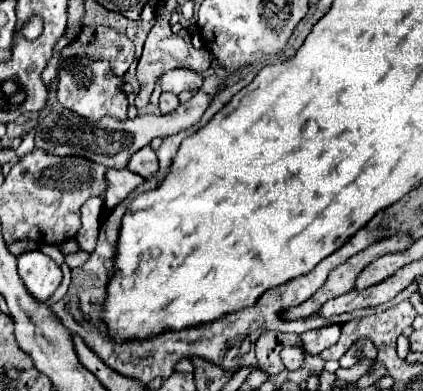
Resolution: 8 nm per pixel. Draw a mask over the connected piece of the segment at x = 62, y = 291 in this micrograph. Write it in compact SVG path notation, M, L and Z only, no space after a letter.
M62 264L61 270L63 273L62 284L60 284L60 288L56 290L56 294L52 296L52 300L46 300L46 304L48 304L48 306L50 306L50 304L54 304L54 302L58 302L58 300L62 300L62 298L64 298L68 292L71 282L71 268L68 268L67 264Z

